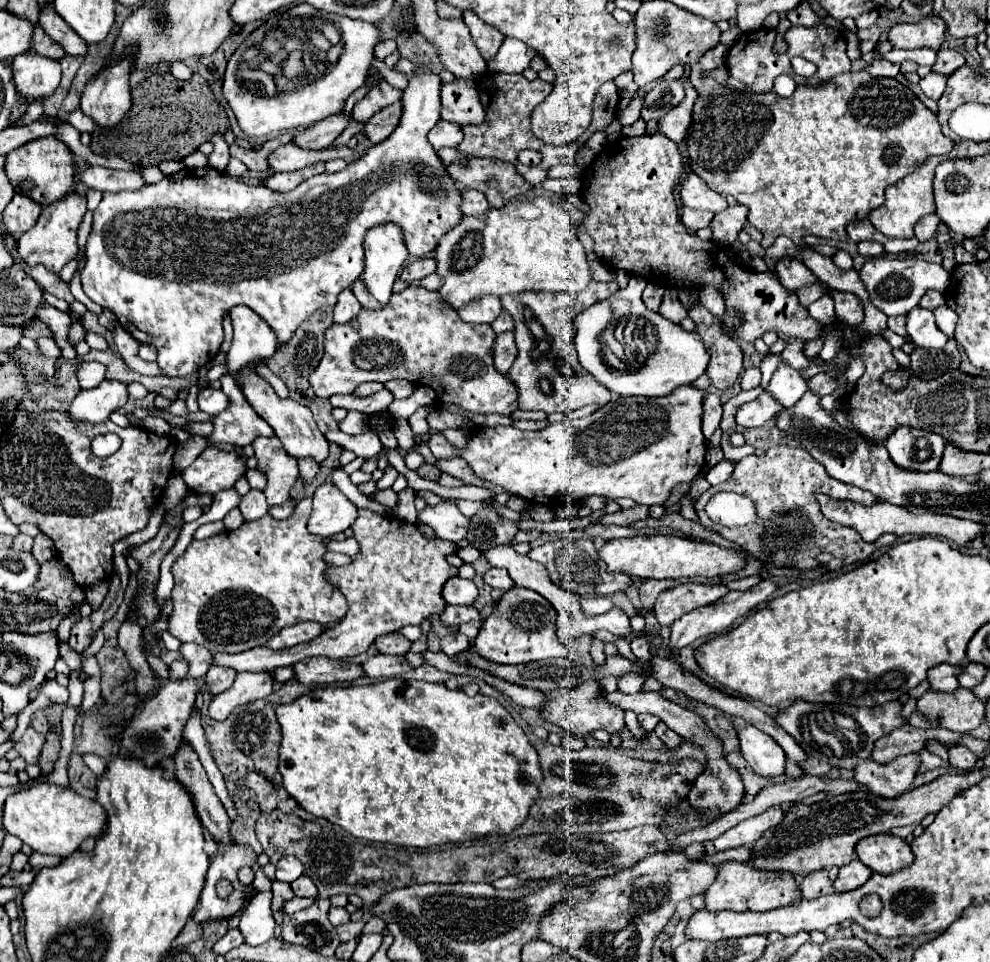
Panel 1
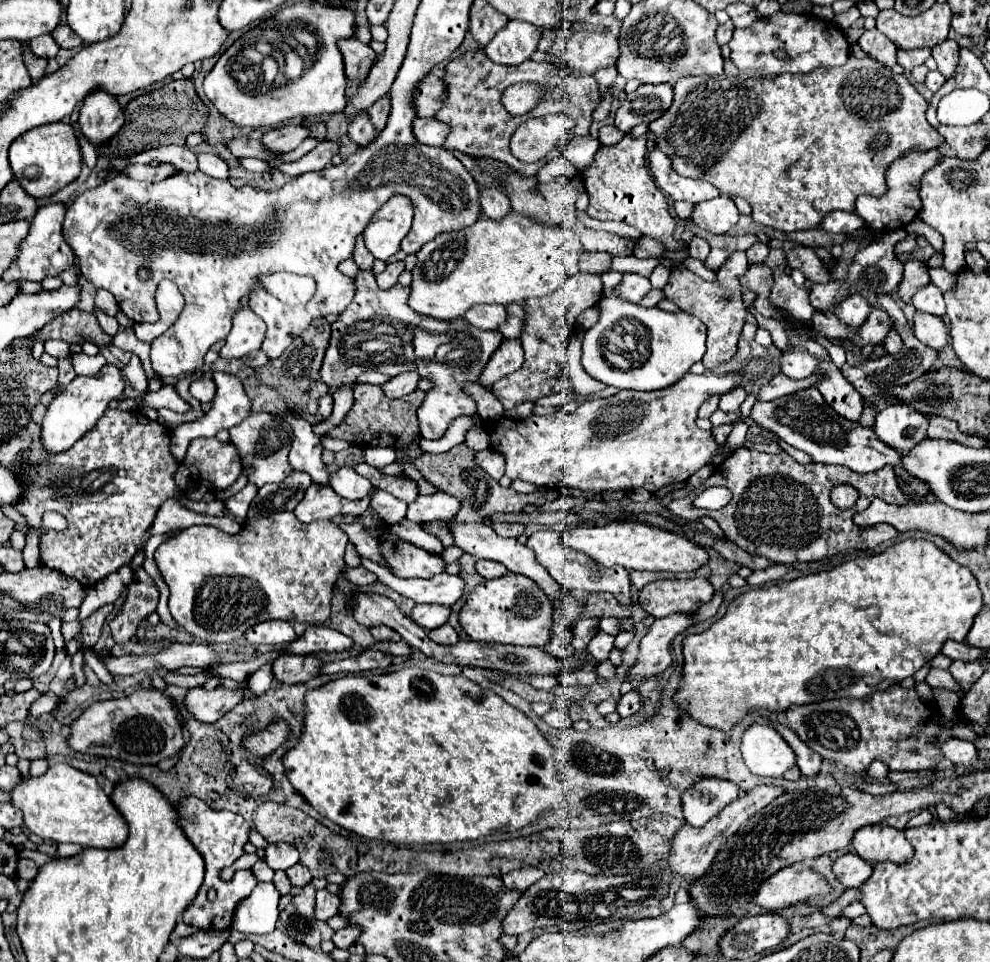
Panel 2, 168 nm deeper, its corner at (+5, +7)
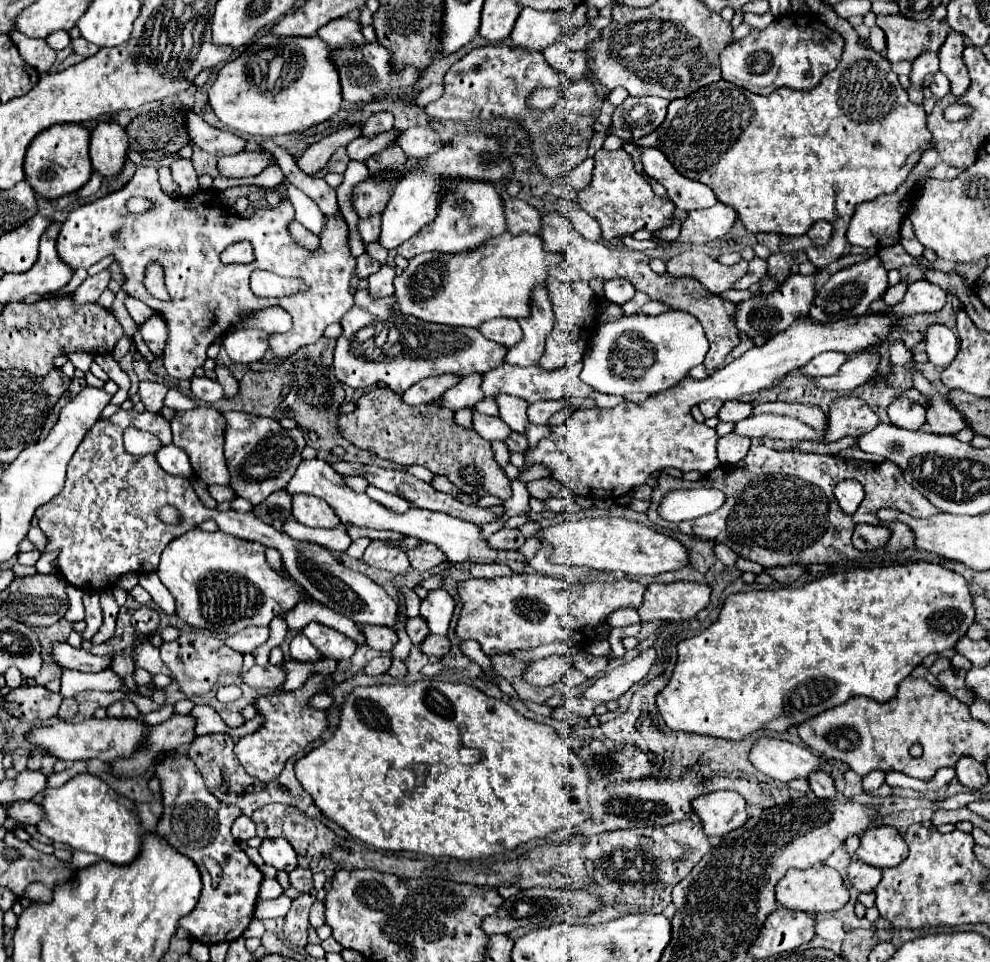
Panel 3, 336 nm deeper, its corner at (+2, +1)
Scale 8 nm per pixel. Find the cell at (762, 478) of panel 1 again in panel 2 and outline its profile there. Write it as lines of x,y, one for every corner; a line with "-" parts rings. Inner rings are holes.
737,449
729,455
721,465
717,465
715,473
707,479
709,485
725,485
733,491
733,499
727,507
719,511
703,511
691,509
691,499
675,499
669,503
673,515
679,515
687,521
699,521
701,517
713,517
723,529
725,537
737,543
741,549
753,555
767,557
773,563
797,563
797,561
813,561
819,559
819,539
827,543
825,555
837,555
849,549
873,549
875,545
897,537
897,531
891,525
875,525
875,527
857,527
853,523
855,511
863,511
873,497
885,499
907,499
899,485
891,467
875,473
855,473
847,467
839,465
819,465
819,463
797,463
789,453
781,451
777,455
-
837,485
853,485
859,493
855,507
839,509
831,503
831,489

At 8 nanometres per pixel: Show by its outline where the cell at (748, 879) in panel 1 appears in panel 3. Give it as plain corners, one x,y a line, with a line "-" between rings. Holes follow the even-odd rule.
826,865
820,867
810,867
810,869
790,869
776,885
776,899
780,907
788,907
788,909
798,909
798,911
806,911
806,913
820,913
820,911
838,911
842,909
850,895
848,889
844,885
842,875

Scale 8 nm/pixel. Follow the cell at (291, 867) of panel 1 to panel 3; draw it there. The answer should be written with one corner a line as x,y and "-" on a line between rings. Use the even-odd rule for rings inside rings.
282,837
264,839
258,851
260,851
262,859
264,859
268,865
276,867
278,871
290,873
290,871
296,869
296,863
298,863
298,861
296,861
296,851
294,851
292,845
290,845
286,839
282,839

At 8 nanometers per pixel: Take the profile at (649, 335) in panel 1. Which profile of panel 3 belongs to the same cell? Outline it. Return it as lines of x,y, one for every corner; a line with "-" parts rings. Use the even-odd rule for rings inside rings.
666,311
656,317
630,315
598,325
584,355
582,381
598,393
628,395
634,391
660,393
676,387
692,367
700,365
708,353
708,341
698,319
684,311

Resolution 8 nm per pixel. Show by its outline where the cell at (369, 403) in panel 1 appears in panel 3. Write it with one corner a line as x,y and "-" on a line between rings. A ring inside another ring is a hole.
444,373
444,375
436,375
436,377
428,377
418,381
414,387
410,387
402,399
408,405
422,405
430,399
438,399
446,389
458,385
462,381
462,375
452,375
452,373

